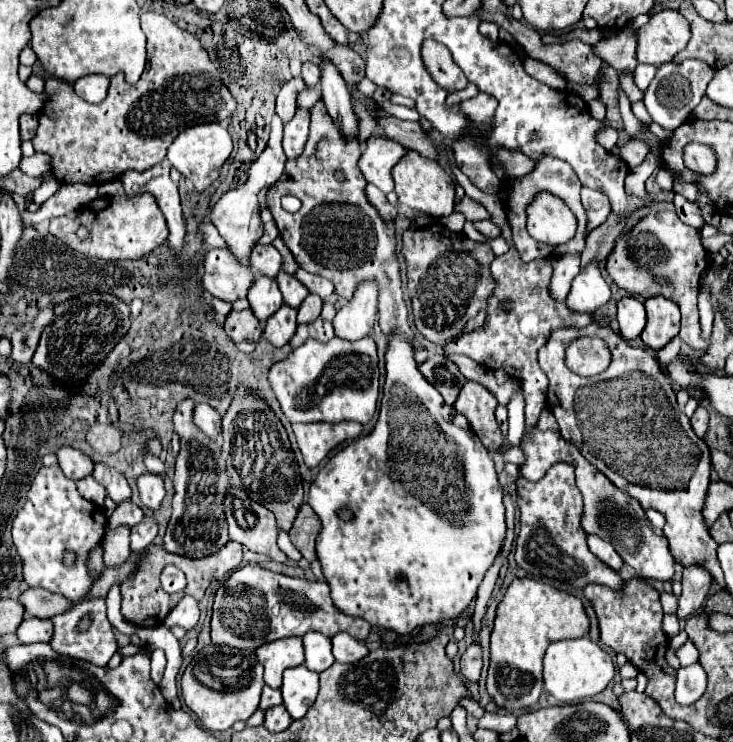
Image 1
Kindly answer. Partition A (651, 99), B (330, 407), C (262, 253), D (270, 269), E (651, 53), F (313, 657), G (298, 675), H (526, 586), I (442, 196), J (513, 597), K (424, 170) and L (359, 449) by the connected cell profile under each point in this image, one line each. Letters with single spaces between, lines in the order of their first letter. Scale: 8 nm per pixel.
A
B
C D
E
F
G
H J
I K
L

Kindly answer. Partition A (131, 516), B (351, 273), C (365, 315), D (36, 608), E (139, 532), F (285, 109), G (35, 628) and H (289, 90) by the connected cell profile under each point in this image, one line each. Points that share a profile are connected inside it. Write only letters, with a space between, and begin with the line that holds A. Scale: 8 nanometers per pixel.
A
B
C
D
E
F H
G

